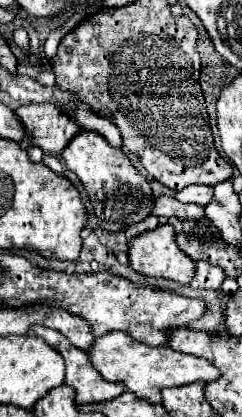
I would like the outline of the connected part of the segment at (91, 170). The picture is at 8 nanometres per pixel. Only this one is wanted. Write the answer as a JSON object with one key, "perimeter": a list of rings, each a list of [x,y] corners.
{"perimeter":[[[81,130],[63,148],[61,158],[67,164],[67,168],[75,172],[83,182],[89,200],[95,208],[95,214],[99,218],[99,224],[105,230],[115,232],[149,216],[151,200],[153,200],[149,180],[137,172],[137,168],[131,164],[131,160],[123,150],[111,148],[107,140],[103,140],[103,136],[99,136],[97,132]]]}

